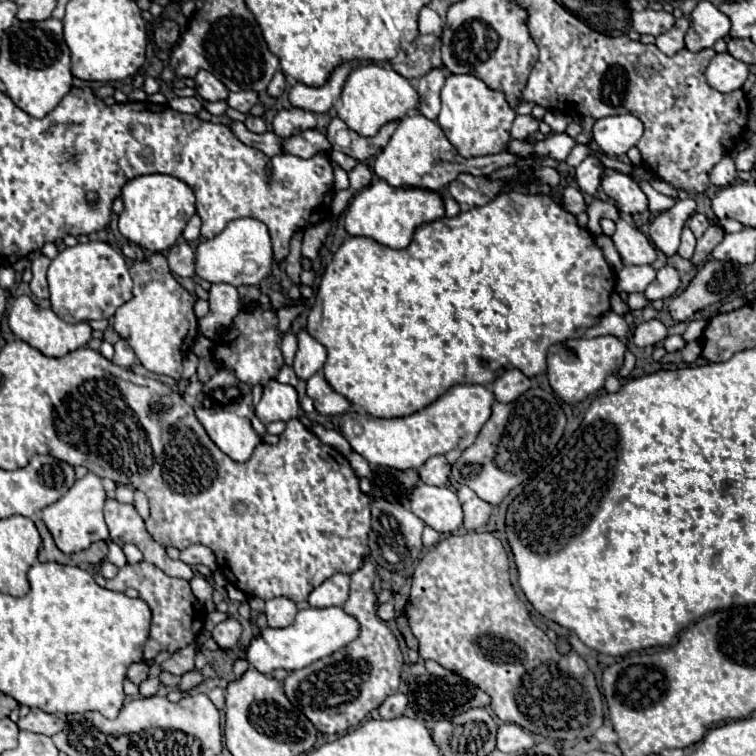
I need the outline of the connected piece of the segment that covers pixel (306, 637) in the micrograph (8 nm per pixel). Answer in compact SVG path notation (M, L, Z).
M308 607L298 611L296 621L288 629L268 627L258 639L254 639L248 645L248 661L252 667L256 667L266 675L280 667L288 671L296 671L322 657L332 655L334 651L352 643L358 635L360 635L360 625L356 617L346 613L342 607L324 607L324 609Z

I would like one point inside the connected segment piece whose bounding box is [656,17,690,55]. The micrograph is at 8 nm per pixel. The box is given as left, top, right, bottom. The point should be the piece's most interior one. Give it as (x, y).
(671, 42)

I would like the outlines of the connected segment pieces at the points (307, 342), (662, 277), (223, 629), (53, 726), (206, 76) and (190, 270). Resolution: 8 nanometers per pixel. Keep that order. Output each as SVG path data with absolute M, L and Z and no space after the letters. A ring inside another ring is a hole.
M300 331L297 340L298 351L292 367L300 379L308 379L322 369L326 361L326 347L318 343L308 331Z
M670 265L662 267L658 271L658 277L646 287L644 295L650 299L650 301L656 301L656 299L666 299L666 297L672 297L676 293L676 289L680 287L680 277L678 277L678 271Z
M226 619L214 627L212 639L218 643L220 649L234 649L240 639L240 633L242 633L240 623L236 619Z
M30 709L30 713L22 719L18 719L18 729L42 733L42 735L54 735L64 727L64 719L56 717L52 713L44 713L40 709Z
M200 71L194 81L196 81L196 93L204 101L224 101L228 97L228 89L208 71Z
M186 241L176 243L168 251L170 271L178 277L194 277L194 261L196 261L196 255Z

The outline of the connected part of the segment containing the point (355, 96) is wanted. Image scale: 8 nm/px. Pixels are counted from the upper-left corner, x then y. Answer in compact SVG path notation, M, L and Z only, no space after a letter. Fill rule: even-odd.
M368 63L354 69L348 75L338 105L338 117L358 135L374 137L380 131L380 127L384 127L390 121L406 117L410 111L418 109L418 105L420 105L420 95L406 77L396 73L394 69L388 71L376 63Z

